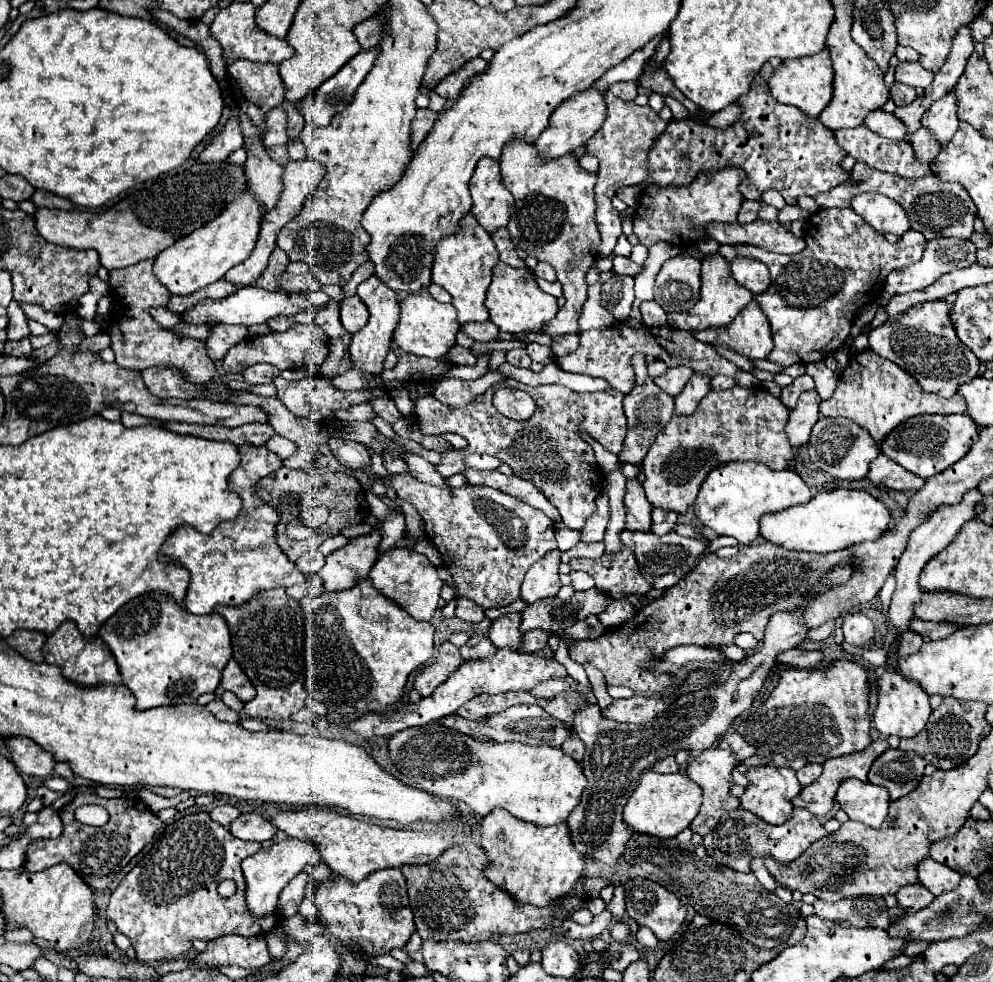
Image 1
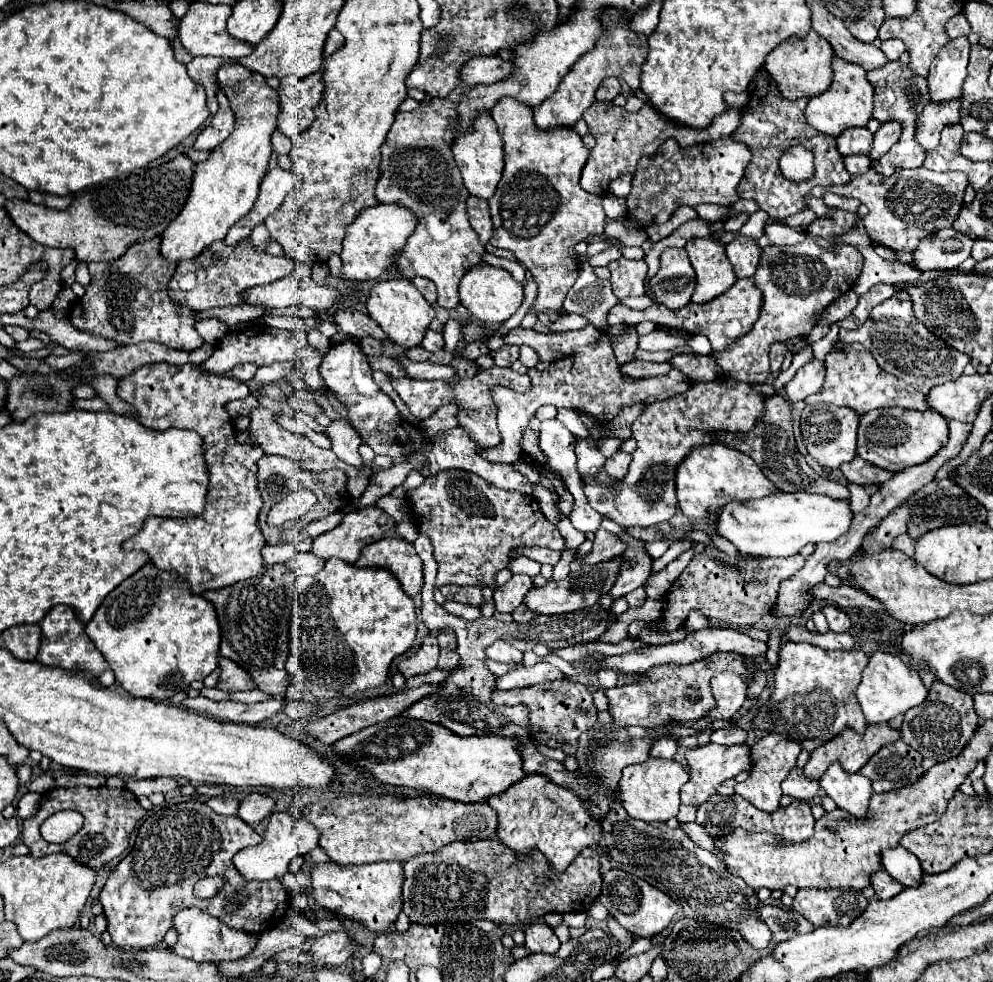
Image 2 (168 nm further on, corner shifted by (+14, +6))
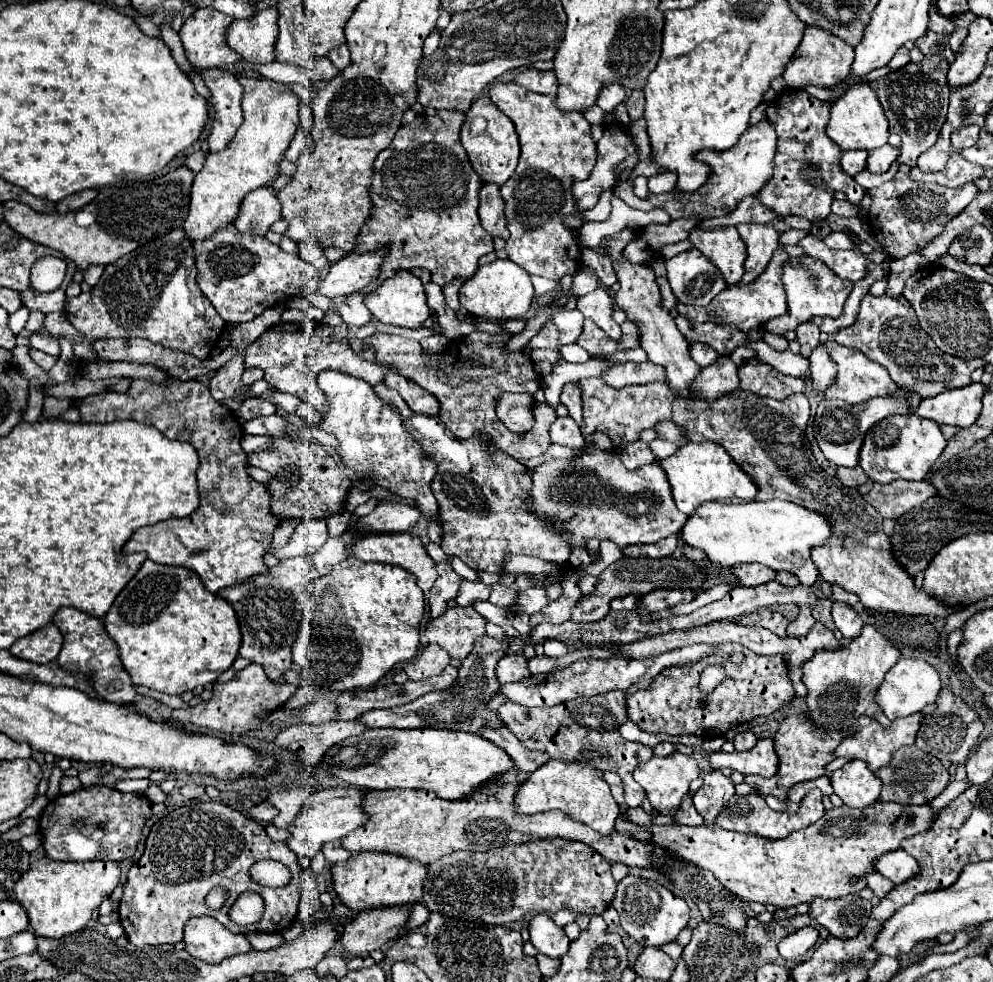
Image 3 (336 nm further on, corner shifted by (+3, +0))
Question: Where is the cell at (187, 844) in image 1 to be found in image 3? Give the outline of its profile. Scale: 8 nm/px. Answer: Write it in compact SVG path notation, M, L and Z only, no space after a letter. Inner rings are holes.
M199 801L169 811L153 823L145 843L145 853L127 875L123 899L119 905L119 917L125 935L133 947L163 943L175 945L183 939L185 921L203 915L217 919L223 927L233 933L281 933L283 929L291 927L297 919L301 883L301 865L295 853L289 851L285 843L271 841L265 833L265 827L261 827L255 819L243 815L241 811L231 809L229 805L215 801ZM261 859L275 859L287 865L293 875L291 883L283 889L271 889L253 883L249 877L249 867ZM213 887L225 887L229 891L229 899L219 911L207 909L203 901ZM245 891L259 893L265 901L263 917L253 925L237 925L229 919L233 903Z

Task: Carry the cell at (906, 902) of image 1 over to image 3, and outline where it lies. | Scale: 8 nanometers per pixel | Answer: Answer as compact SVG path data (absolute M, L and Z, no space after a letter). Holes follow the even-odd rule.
M867 873L867 887L881 899L881 897L885 897L895 885L893 885L889 879L881 877L879 873Z

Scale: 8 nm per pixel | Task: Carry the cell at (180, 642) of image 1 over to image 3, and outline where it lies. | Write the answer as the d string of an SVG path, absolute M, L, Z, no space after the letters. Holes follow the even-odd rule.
M149 559L123 587L103 621L107 633L119 645L123 667L131 675L133 683L169 695L183 695L185 691L193 691L199 685L215 683L219 675L233 665L241 645L239 621L229 601L209 593L195 571L185 567L159 565Z

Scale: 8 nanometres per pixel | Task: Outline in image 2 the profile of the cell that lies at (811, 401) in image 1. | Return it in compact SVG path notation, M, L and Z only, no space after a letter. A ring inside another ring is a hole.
M814 359L812 363L796 371L794 379L784 387L784 395L792 403L796 403L806 399L812 393L818 393L822 389L822 383L824 383L824 363Z

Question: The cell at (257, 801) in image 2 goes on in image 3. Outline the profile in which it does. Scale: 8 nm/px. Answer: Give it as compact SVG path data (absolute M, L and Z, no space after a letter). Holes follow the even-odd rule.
M293 787L293 789L271 793L267 801L279 809L279 815L273 819L273 825L279 829L289 829L291 821L299 813L303 801L307 801L309 793L311 793L309 787Z

